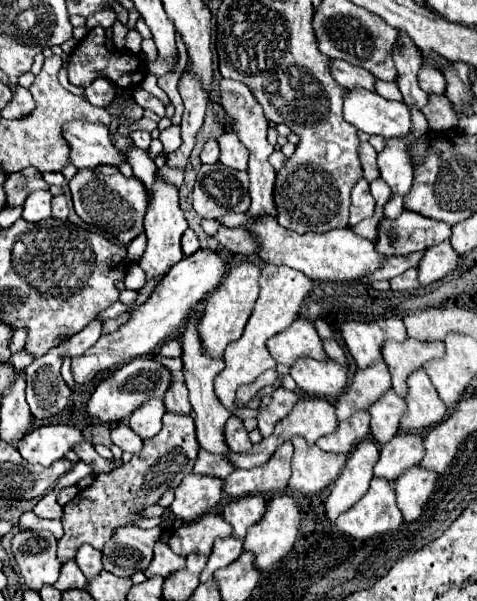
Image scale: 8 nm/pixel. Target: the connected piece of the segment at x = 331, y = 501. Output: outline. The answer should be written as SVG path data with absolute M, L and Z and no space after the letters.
M371 438L363 440L363 444L359 444L349 454L347 464L341 476L335 480L329 498L325 502L327 520L331 524L335 524L335 520L343 512L347 512L353 504L357 504L361 496L365 496L365 492L369 490L369 482L373 478L373 464L377 462L377 456L379 448Z

